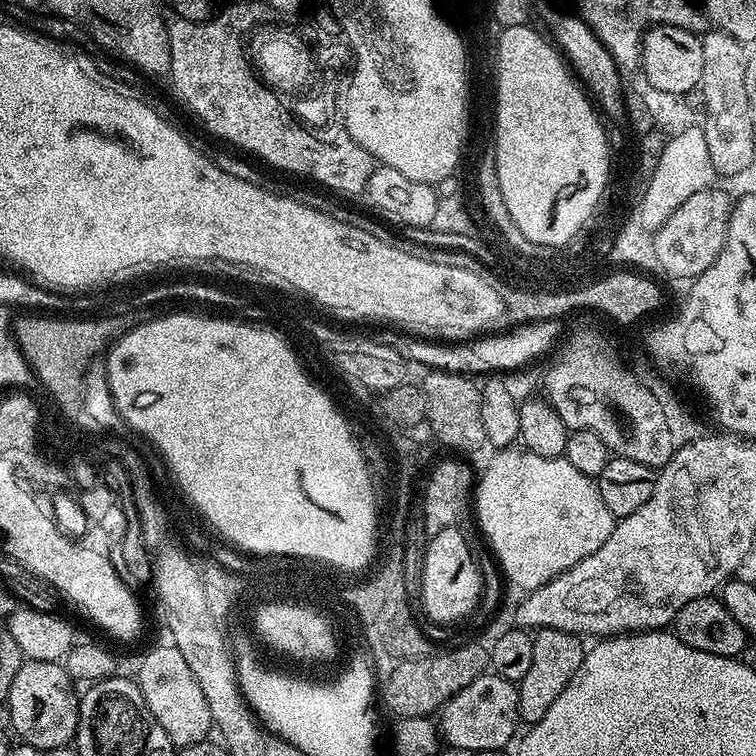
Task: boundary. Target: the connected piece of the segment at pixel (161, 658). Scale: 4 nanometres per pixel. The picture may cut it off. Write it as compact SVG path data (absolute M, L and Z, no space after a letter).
M166 647L169 648L156 648L153 652L146 653L144 661L140 664L140 673L135 673L134 679L139 684L142 698L150 714L154 714L158 726L166 730L170 742L177 749L182 749L209 739L214 725L210 706L206 702L206 694L194 678L186 658L180 653L179 648Z

